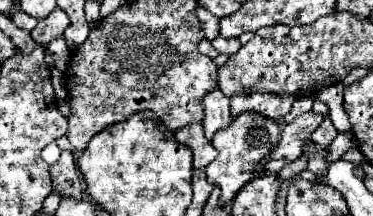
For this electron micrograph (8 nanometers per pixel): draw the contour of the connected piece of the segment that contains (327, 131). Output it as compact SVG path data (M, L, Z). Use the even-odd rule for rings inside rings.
M326 117L326 119L320 123L320 127L318 127L318 129L312 133L312 137L310 137L310 139L312 139L316 145L328 147L336 135L338 135L338 131L334 129L332 121Z

